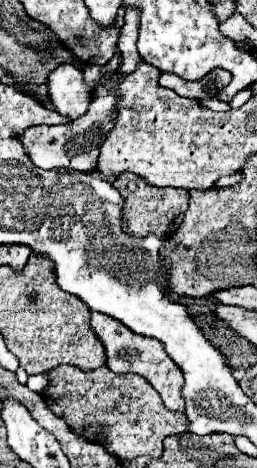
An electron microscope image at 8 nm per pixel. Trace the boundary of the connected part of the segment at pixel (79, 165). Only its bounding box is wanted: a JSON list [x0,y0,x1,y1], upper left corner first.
[17,86,117,172]

